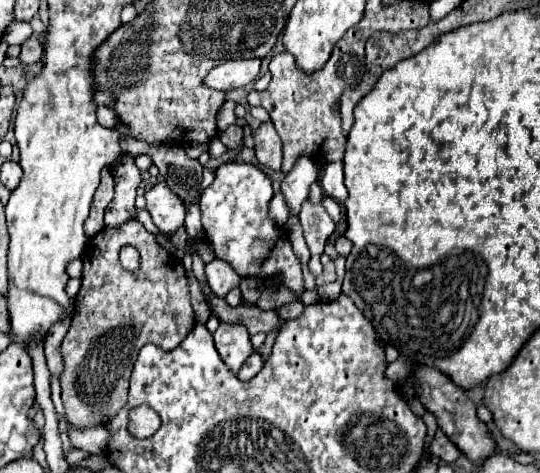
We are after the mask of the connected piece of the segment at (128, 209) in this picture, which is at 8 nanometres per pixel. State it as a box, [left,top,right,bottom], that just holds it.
[105,154,141,226]

